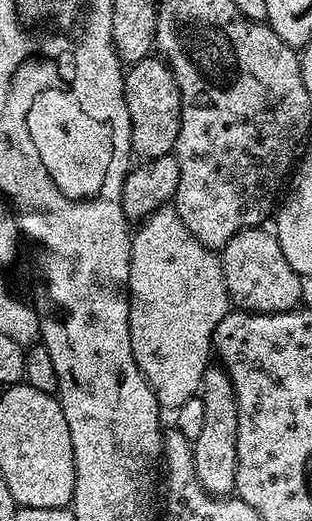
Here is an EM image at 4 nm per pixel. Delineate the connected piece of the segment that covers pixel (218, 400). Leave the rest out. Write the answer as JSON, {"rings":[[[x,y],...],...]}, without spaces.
{"rings":[[[210,366],[204,371],[198,395],[202,406],[206,406],[206,426],[202,426],[192,445],[198,482],[211,496],[232,496],[238,474],[238,402],[232,380],[223,367]]]}

